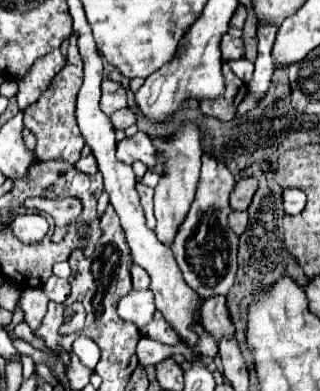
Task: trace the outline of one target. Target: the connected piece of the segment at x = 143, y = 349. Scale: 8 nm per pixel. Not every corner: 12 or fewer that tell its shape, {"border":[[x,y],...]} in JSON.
{"border":[[141,337],[137,357],[143,367],[161,363],[173,353],[193,361],[187,345],[163,345]]}

